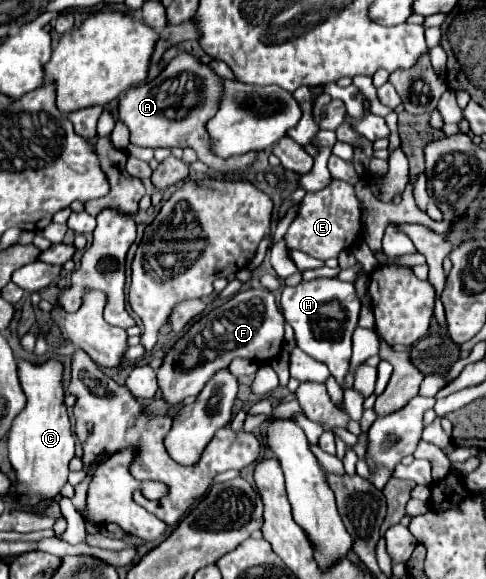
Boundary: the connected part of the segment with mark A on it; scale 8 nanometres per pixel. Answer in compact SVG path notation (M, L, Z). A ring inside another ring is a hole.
M188 52L177 55L170 61L170 64L160 72L160 78L138 84L136 88L130 88L128 92L124 92L124 96L118 98L118 120L124 122L130 130L130 142L136 146L146 146L146 148L172 148L172 146L190 146L196 150L198 158L212 166L214 170L222 170L222 172L232 172L236 168L246 168L256 160L256 152L248 152L244 156L236 156L236 158L228 158L228 160L220 160L218 156L214 156L210 152L210 144L208 144L208 134L204 130L204 124L208 122L208 118L212 118L216 114L218 108L218 76L208 68L208 64L203 64L199 57ZM192 74L192 82L196 84L194 90L194 98L188 106L180 108L178 106L178 86L182 84L182 80L188 80Z

